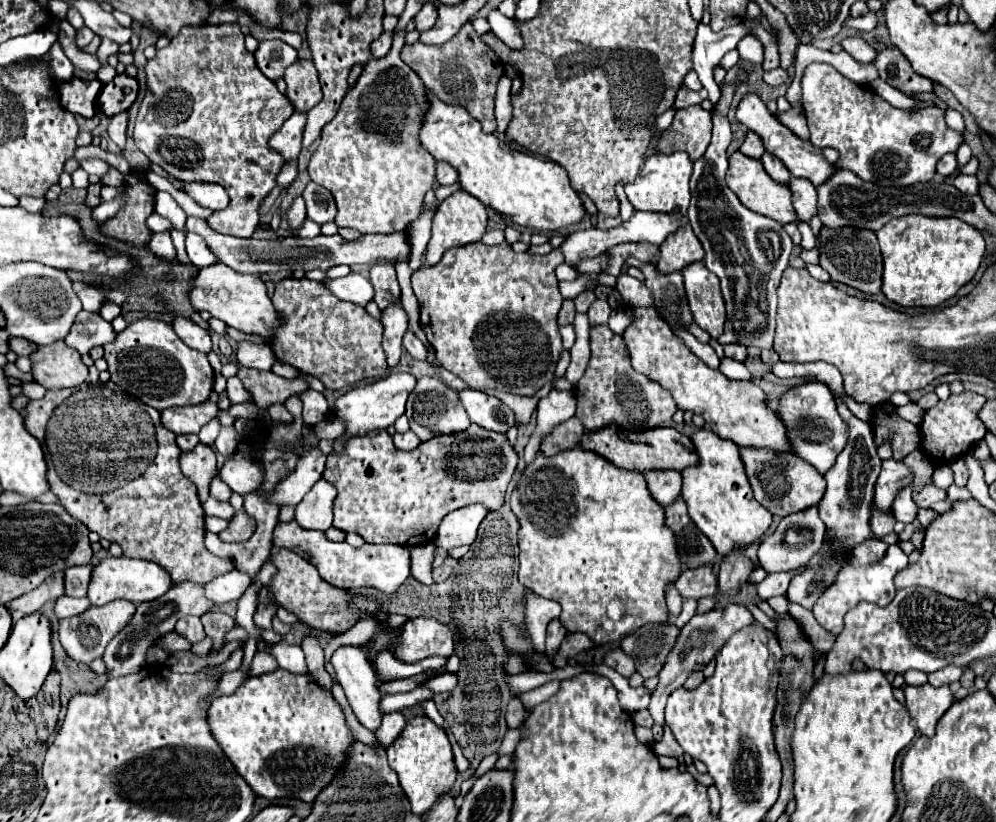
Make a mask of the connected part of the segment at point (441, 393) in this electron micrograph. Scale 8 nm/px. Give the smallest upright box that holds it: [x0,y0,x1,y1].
[405,377,471,441]

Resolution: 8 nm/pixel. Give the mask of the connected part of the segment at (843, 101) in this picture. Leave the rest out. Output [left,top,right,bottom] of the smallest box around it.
[801,63,963,187]

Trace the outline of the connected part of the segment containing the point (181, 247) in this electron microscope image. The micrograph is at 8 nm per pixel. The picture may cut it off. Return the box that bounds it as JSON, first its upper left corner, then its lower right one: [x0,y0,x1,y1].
[169,229,189,263]

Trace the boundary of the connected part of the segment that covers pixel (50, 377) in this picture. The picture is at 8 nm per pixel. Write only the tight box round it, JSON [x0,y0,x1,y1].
[29,341,87,389]

